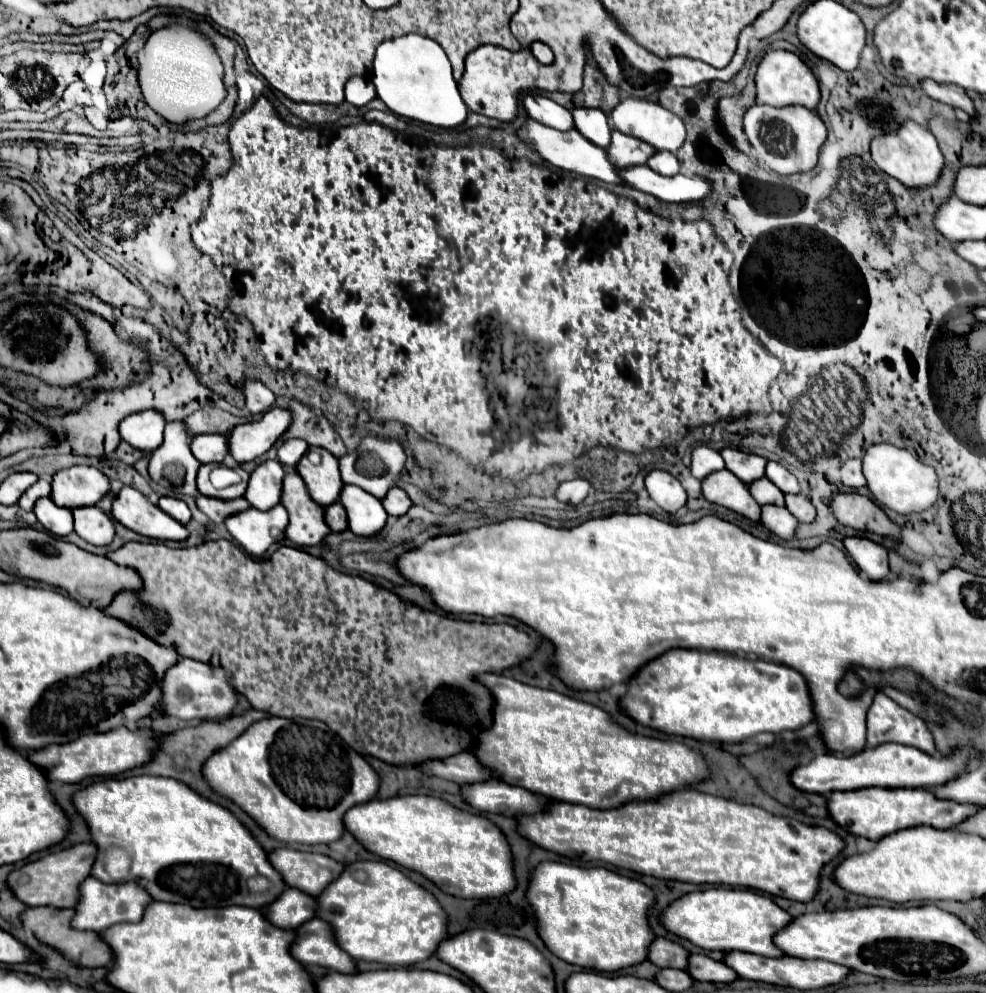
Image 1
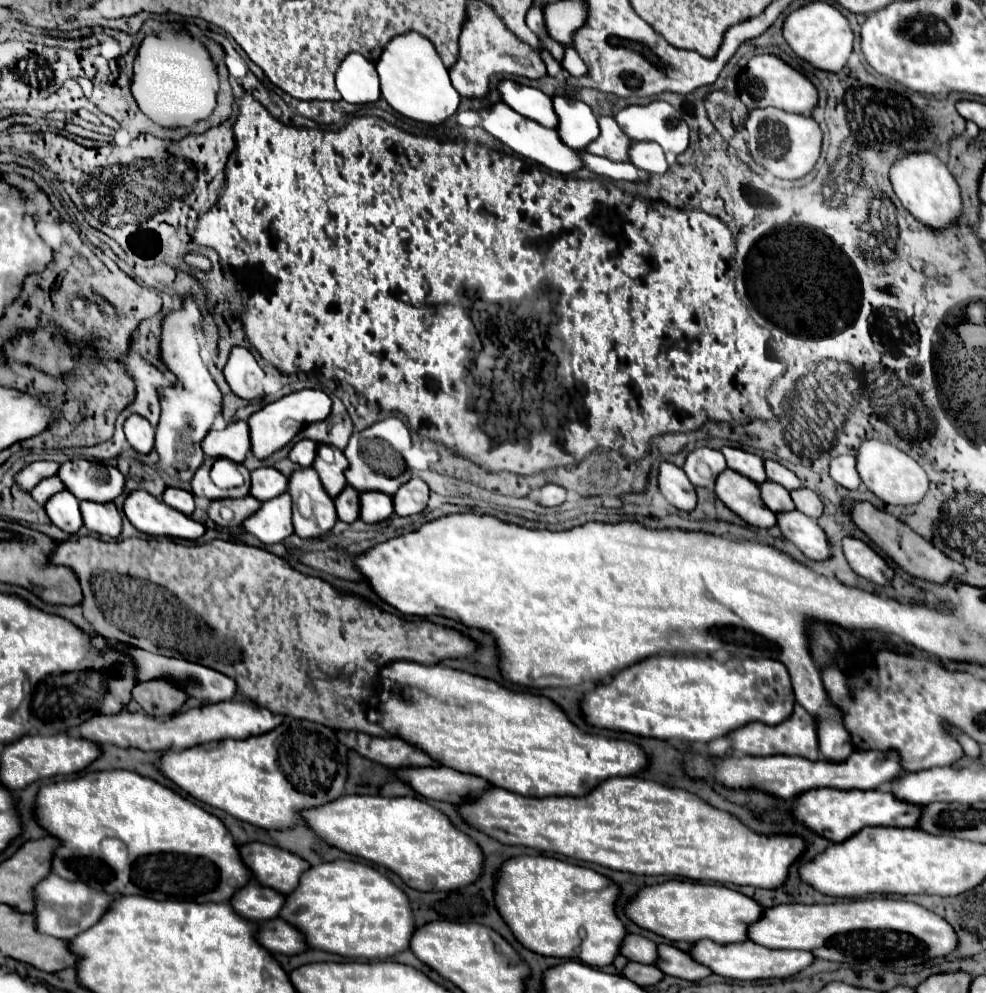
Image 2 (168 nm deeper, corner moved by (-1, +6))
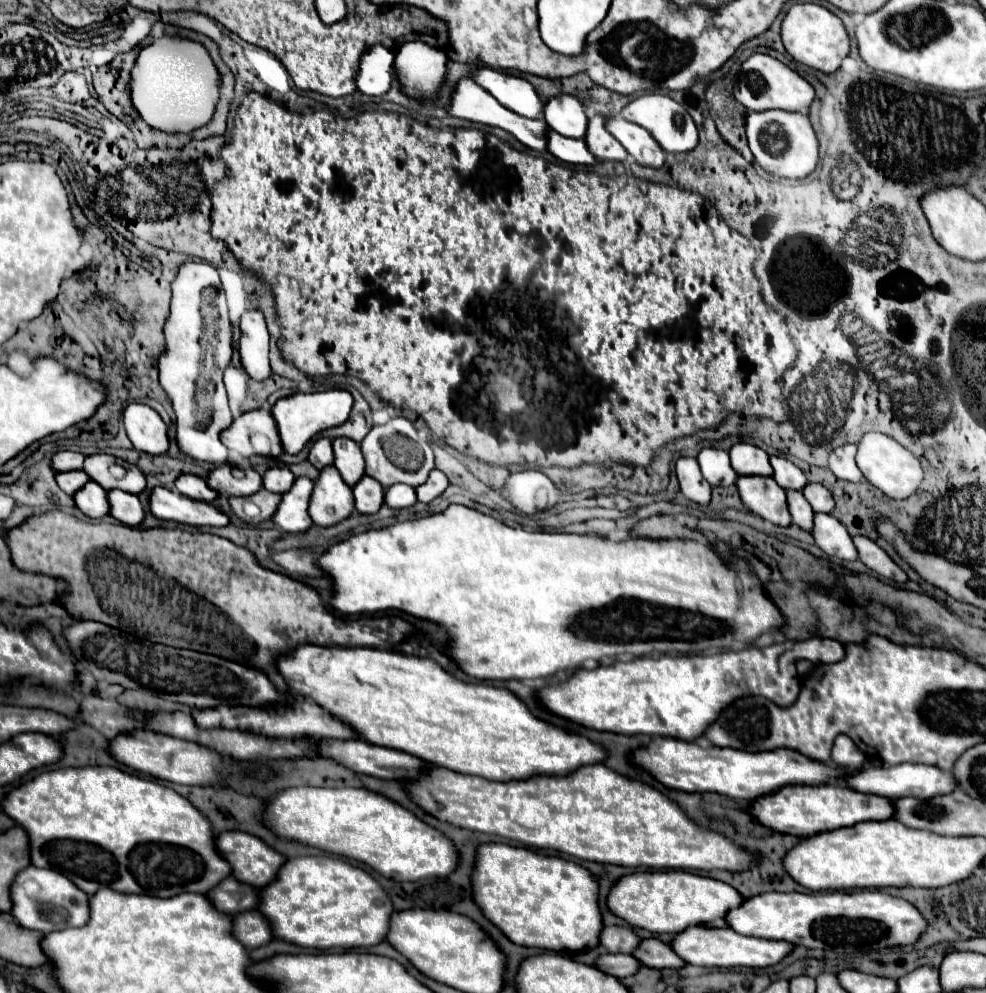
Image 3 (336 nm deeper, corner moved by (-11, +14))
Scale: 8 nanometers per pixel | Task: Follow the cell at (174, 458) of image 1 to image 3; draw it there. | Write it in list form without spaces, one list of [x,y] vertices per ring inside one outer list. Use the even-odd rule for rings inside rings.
[[[207,262],[181,264],[175,280],[171,282],[171,290],[171,316],[165,328],[167,352],[163,354],[163,360],[159,360],[159,380],[177,414],[177,442],[179,448],[197,462],[225,464],[229,452],[221,444],[219,434],[233,422],[227,398],[219,400],[219,376],[223,380],[223,370],[231,362],[233,354],[233,332],[225,292],[217,270]]]

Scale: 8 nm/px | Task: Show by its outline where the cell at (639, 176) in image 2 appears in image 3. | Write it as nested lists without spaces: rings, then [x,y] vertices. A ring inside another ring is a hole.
[[[547,128],[545,138],[547,138],[547,152],[561,162],[569,162],[569,164],[597,164],[599,162],[595,160],[595,156],[591,156],[591,152],[587,152],[587,146],[583,144],[583,140],[571,140],[571,138],[559,136],[551,128]]]

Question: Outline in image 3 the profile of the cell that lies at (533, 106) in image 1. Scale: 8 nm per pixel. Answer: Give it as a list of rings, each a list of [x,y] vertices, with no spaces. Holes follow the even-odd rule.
[[[487,66],[473,68],[469,78],[483,90],[487,90],[493,98],[497,98],[497,102],[507,110],[525,118],[539,118],[543,102],[527,80],[507,76]]]

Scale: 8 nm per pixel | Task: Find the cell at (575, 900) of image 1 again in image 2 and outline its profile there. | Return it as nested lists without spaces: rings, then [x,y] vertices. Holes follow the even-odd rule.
[[[517,856],[509,858],[499,872],[495,886],[495,904],[499,914],[505,918],[505,922],[525,948],[543,956],[581,960],[589,966],[609,966],[621,954],[621,944],[629,934],[627,926],[615,912],[619,894],[621,890],[611,878],[591,868],[545,856]]]

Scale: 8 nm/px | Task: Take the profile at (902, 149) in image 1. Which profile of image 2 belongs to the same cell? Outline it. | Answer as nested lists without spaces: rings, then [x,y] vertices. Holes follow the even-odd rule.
[[[931,150],[905,152],[901,158],[897,158],[891,164],[889,180],[901,204],[905,204],[905,208],[917,220],[921,220],[923,224],[929,224],[931,228],[947,228],[961,214],[961,198],[959,198],[957,182],[951,176],[947,164],[939,160]]]

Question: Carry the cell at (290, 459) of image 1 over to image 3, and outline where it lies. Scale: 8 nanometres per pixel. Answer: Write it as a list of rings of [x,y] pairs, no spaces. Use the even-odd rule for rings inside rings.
[[[319,438],[319,440],[311,446],[309,462],[311,462],[317,470],[323,470],[325,466],[331,466],[333,460],[335,460],[335,456],[333,456],[333,448],[331,448],[331,440],[329,440],[329,438]]]

